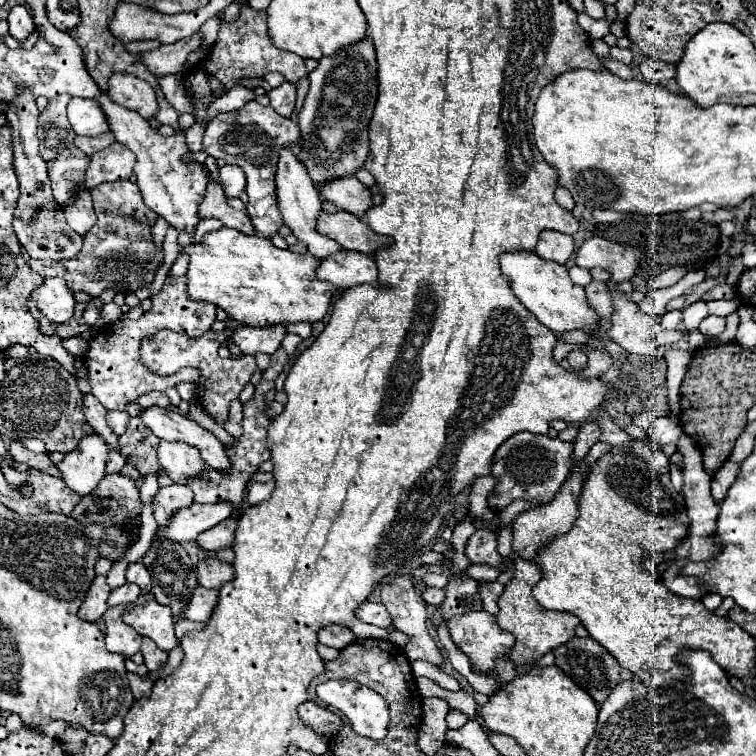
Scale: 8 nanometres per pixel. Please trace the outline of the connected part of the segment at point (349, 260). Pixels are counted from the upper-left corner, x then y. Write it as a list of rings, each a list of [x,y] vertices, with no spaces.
[[[339,252],[321,260],[317,278],[335,284],[339,290],[353,288],[357,284],[379,286],[375,260],[361,252]]]

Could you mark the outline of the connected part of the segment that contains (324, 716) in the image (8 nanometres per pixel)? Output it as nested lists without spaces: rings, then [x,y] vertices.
[[[303,702],[297,708],[297,714],[299,714],[301,722],[311,726],[321,736],[335,734],[341,728],[341,718],[337,714],[333,714],[331,710],[325,710],[325,708],[317,706],[315,702]]]

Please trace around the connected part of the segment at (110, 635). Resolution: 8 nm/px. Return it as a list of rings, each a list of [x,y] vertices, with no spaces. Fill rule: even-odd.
[[[141,594],[139,602],[131,604],[131,606],[115,606],[115,608],[109,608],[107,614],[103,614],[103,622],[105,622],[105,642],[107,642],[107,650],[109,652],[117,652],[117,654],[123,654],[123,656],[133,656],[135,652],[139,652],[141,648],[141,636],[127,624],[123,624],[121,620],[121,614],[125,610],[131,610],[135,606],[141,606],[149,600],[147,594]]]

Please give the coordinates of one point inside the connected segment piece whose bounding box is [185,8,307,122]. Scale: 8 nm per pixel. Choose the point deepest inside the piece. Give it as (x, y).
(243, 50)

